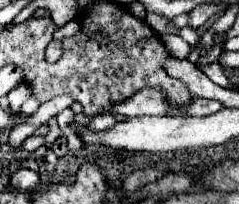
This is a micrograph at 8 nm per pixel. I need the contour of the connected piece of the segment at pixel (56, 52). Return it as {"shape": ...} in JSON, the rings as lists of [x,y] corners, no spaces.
{"shape":[[[53,39],[53,41],[47,45],[45,55],[47,55],[47,61],[49,61],[49,63],[59,61],[61,55],[63,55],[63,41],[61,41],[61,39]]]}

